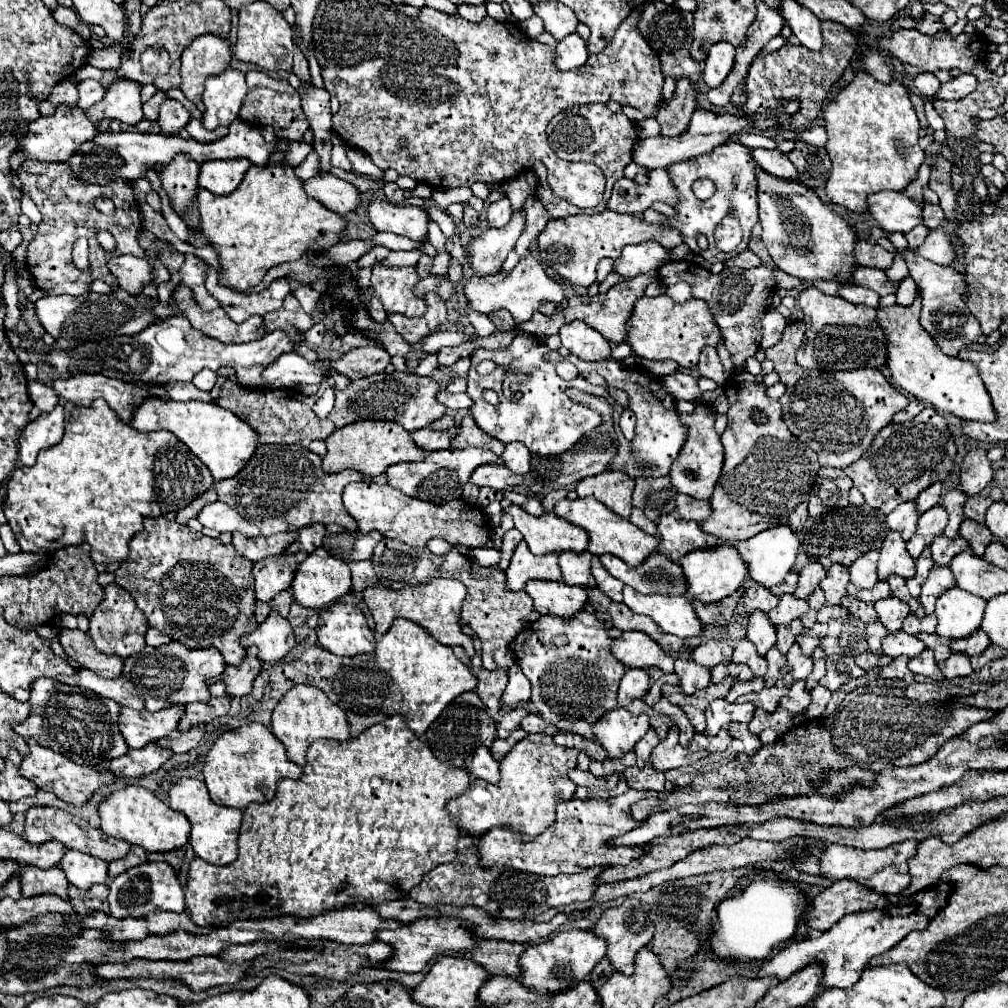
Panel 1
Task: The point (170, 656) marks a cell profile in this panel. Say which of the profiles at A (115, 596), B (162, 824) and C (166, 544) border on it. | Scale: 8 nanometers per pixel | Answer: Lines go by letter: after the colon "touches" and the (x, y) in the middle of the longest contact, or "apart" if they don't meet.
A: touches (135, 653)
B: apart
C: touches (202, 648)

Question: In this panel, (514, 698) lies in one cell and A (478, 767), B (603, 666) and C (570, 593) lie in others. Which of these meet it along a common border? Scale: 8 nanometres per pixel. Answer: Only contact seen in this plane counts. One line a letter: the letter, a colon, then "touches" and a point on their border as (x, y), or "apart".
A: apart
B: touches (527, 678)
C: apart

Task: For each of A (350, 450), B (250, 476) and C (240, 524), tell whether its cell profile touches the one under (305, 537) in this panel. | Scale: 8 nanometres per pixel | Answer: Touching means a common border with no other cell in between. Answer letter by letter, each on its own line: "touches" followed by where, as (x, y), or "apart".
A: apart
B: touches (312, 524)
C: apart

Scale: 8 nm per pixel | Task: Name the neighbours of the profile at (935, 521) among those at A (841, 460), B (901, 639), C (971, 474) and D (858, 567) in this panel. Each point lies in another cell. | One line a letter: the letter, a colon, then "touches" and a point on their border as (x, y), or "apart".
A: apart
B: apart
C: apart
D: apart

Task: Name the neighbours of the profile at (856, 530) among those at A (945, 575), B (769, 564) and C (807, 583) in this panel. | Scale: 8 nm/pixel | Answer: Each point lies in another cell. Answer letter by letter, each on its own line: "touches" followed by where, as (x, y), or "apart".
A: apart
B: touches (798, 538)
C: touches (820, 563)

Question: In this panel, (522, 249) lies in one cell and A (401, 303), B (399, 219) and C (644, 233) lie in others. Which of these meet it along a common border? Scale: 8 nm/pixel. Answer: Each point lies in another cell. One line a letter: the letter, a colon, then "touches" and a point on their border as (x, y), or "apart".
A: apart
B: apart
C: touches (543, 228)

